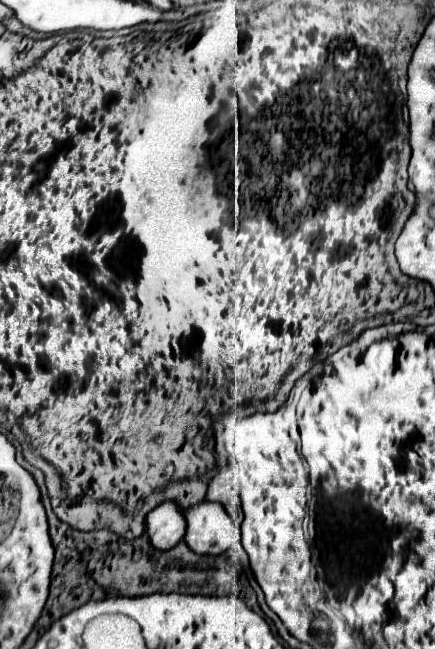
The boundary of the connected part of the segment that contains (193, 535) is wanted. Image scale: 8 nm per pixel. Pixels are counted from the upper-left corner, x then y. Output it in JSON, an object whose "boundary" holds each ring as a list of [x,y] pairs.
{"boundary":[[[199,502],[195,506],[183,508],[183,518],[187,524],[183,542],[195,554],[217,556],[229,548],[233,522],[221,504]]]}

